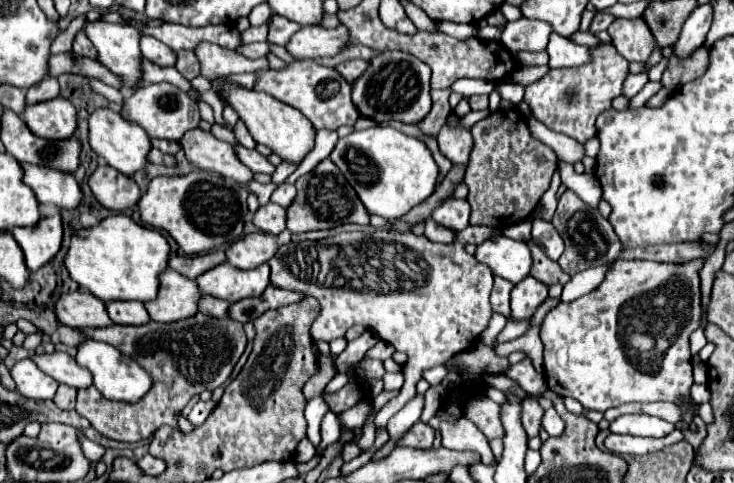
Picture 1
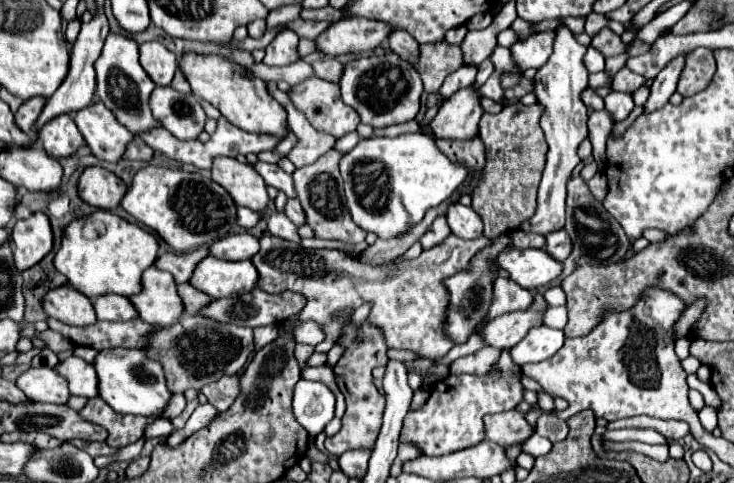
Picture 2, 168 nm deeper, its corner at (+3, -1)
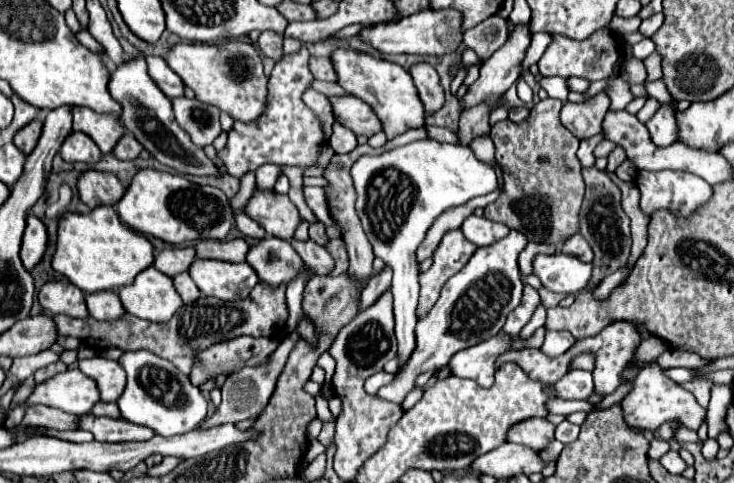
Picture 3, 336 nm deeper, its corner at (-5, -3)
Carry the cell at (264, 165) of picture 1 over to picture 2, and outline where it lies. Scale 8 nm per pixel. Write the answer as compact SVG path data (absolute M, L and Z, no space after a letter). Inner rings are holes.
M257 161L257 163L253 163L253 169L265 179L267 185L273 185L275 189L283 189L287 193L287 197L295 197L291 175L281 171L277 165L265 163L265 161Z

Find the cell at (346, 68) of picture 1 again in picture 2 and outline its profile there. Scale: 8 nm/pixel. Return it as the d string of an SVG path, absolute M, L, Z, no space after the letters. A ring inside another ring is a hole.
M325 57L325 59L313 63L313 71L317 77L321 77L325 81L339 83L339 79L343 75L343 63L339 63L335 57Z

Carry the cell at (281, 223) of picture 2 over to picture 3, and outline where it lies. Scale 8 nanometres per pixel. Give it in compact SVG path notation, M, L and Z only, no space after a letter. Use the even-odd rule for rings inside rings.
M291 239L291 245L293 245L293 249L297 249L299 257L301 257L303 263L309 267L309 271L315 273L317 277L329 275L329 273L333 271L335 261L333 261L333 257L327 253L325 247L321 249L321 245L317 245L317 243L313 243L313 241L301 243L301 241L295 241L295 239Z

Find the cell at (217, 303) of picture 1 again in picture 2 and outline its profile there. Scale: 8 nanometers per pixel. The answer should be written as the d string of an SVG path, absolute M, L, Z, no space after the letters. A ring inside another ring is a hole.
M191 283L179 285L179 295L183 299L187 315L195 315L195 313L199 313L201 309L205 309L211 303L211 297L201 293L201 291L197 291L195 287L191 287Z

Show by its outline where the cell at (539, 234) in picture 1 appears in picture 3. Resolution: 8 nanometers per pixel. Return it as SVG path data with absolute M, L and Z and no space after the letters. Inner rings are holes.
M575 233L573 237L569 237L569 241L563 243L561 251L567 253L567 255L573 255L573 257L585 261L585 263L593 261L593 251L589 249L589 243L583 239L581 233Z

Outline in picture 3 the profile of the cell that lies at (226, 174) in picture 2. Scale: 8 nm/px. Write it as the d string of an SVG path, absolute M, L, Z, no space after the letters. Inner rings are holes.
M255 191L253 199L247 203L245 213L253 217L259 225L267 229L267 235L291 239L301 215L287 195L275 195L273 191Z

